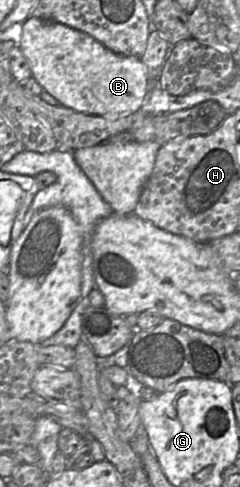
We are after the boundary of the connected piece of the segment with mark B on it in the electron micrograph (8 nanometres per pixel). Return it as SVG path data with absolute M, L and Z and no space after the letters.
M29 16L22 27L19 48L28 61L32 77L62 106L97 116L124 116L138 112L151 90L146 66L140 58L126 57L107 49L92 36L67 25Z

